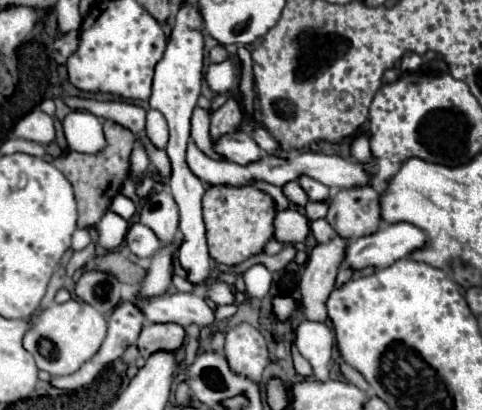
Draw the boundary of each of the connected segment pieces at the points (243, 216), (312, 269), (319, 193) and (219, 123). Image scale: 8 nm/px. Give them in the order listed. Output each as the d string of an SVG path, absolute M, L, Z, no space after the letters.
M210 186L202 198L202 212L210 258L224 266L236 266L260 254L274 232L276 204L266 192L254 186Z
M334 238L328 244L318 244L310 260L306 264L306 270L300 280L300 294L302 294L302 312L306 320L318 320L326 322L326 300L330 292L334 290L338 268L344 260L344 238Z
M302 176L300 178L300 186L304 188L304 192L308 194L308 198L312 202L328 202L330 200L330 188L324 186L324 184L320 184L318 180Z
M228 98L222 108L210 114L210 136L212 140L220 138L222 134L238 130L238 124L244 120L244 110L238 100Z

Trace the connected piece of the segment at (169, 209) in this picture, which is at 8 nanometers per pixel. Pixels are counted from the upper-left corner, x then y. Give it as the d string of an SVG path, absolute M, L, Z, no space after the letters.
M168 190L156 192L146 198L144 208L140 210L140 222L148 226L162 244L172 242L178 234L178 204L174 202L172 194Z

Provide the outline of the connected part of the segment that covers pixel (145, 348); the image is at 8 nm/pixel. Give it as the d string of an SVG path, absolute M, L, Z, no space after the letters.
M150 324L144 326L140 338L138 338L138 350L144 358L152 356L154 352L176 352L184 344L184 328L178 324Z

